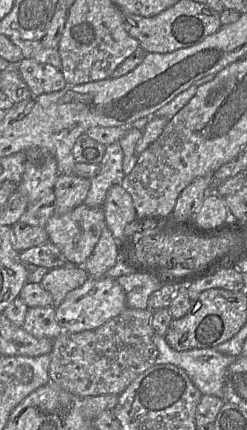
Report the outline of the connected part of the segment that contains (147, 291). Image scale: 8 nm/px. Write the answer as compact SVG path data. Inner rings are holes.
M132 272L116 280L125 291L127 308L147 309L150 295L161 288L158 280L147 274Z

